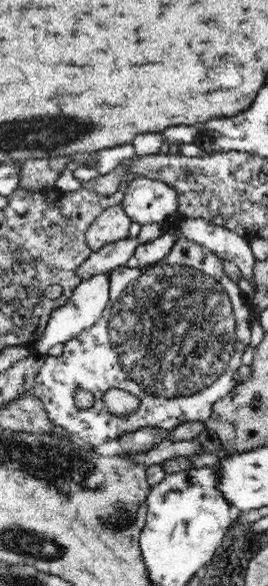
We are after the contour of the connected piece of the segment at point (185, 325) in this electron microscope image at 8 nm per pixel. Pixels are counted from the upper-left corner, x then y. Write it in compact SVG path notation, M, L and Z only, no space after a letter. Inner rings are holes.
M180 240L176 242L166 258L147 265L146 267L129 268L124 265L117 267L115 270L111 270L109 273L109 302L108 305L106 305L106 309L102 312L102 317L100 317L92 327L81 331L75 337L74 342L66 342L63 347L63 352L59 356L46 356L44 365L35 377L31 393L36 397L39 403L41 403L42 409L44 409L44 415L47 415L55 425L60 425L60 427L66 429L66 431L83 445L88 444L92 446L102 445L102 443L106 443L111 439L121 441L120 436L125 435L126 432L133 432L141 427L156 427L168 431L177 427L178 424L184 424L186 422L199 421L204 423L210 417L212 405L237 387L236 380L232 379L232 375L234 375L234 371L242 365L242 351L247 349L250 344L250 317L252 317L250 313L252 313L252 311L250 311L248 307L244 307L238 284L224 273L220 257L208 250L208 248L192 240ZM110 387L125 389L132 395L137 395L141 402L138 404L138 407L129 414L121 416L112 414L112 412L102 404L102 397L104 397L106 389L110 389ZM78 389L86 389L86 391L90 391L90 393L94 395L95 398L92 407L81 409L76 406L74 395L76 395Z

